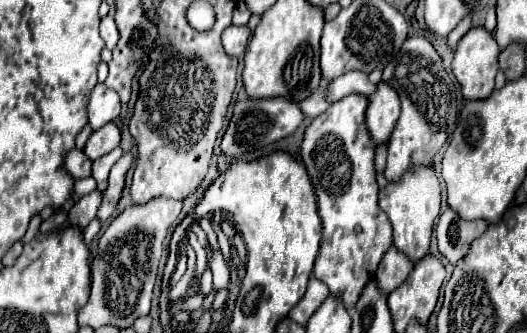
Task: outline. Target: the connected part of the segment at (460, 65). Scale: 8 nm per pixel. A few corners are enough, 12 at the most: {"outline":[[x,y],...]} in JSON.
{"outline":[[483,26],[457,44],[453,74],[467,100],[493,92],[499,46]]}

